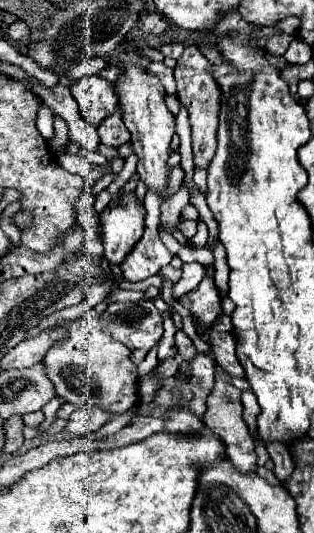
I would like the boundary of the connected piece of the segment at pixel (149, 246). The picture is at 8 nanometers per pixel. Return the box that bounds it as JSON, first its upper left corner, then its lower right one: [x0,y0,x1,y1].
[121,192,173,282]

